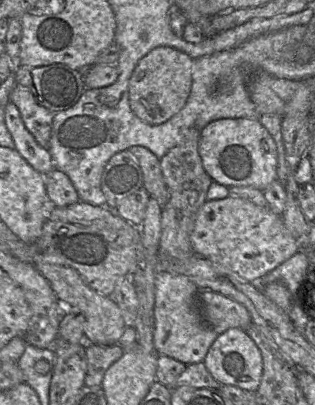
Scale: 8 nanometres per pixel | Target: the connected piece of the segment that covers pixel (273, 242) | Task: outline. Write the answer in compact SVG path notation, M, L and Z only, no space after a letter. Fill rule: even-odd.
M229 196L206 201L199 209L191 234L195 254L216 267L224 267L241 280L257 283L299 251L295 238L285 227L282 216L269 207L260 207L248 199Z

